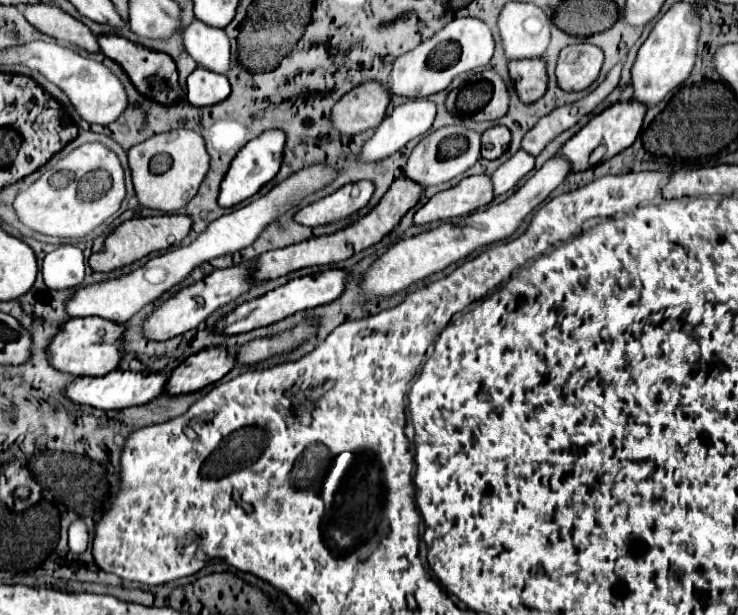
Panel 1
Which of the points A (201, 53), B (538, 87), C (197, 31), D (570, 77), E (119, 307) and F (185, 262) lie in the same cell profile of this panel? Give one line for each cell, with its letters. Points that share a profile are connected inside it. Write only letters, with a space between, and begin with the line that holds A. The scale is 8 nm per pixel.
A C
B
D
E F

